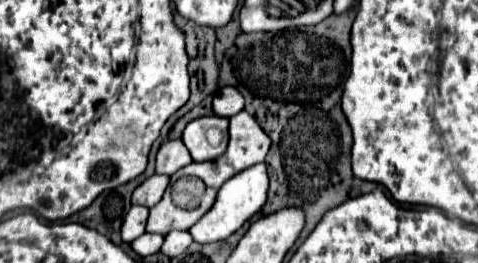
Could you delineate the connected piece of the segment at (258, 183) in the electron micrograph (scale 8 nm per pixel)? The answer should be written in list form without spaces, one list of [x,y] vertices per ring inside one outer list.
[[[265,163],[253,165],[253,167],[237,173],[237,177],[231,177],[219,189],[213,209],[209,209],[209,213],[205,213],[205,217],[201,217],[201,221],[197,221],[197,225],[193,225],[189,229],[193,241],[199,245],[207,245],[207,243],[217,243],[217,241],[229,239],[249,217],[253,217],[255,213],[261,211],[261,207],[267,201],[267,193],[269,193],[269,175],[267,175]]]

